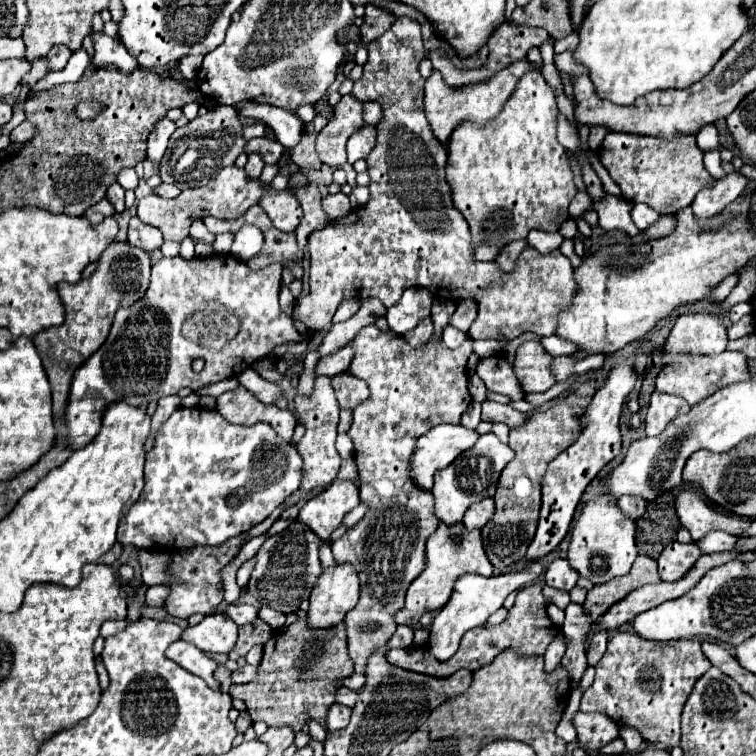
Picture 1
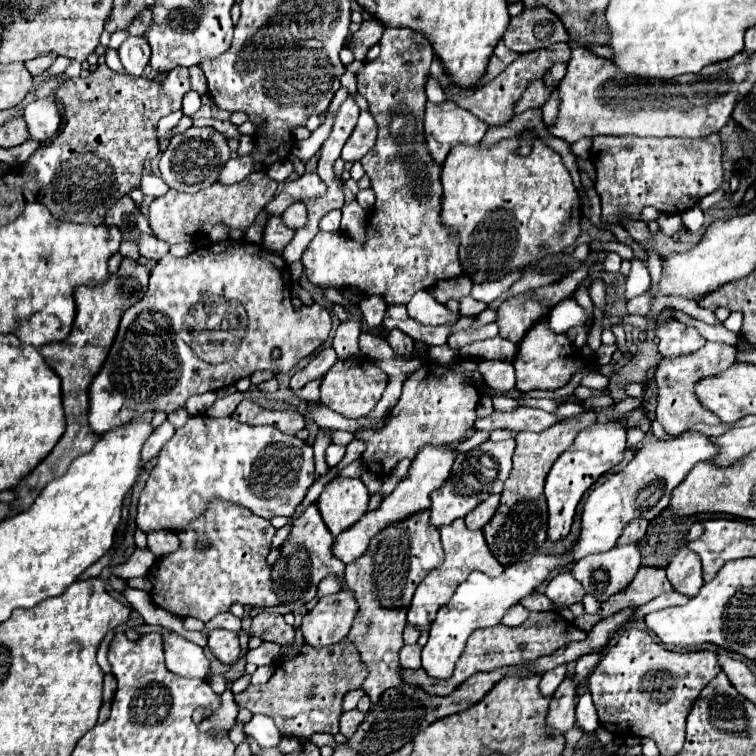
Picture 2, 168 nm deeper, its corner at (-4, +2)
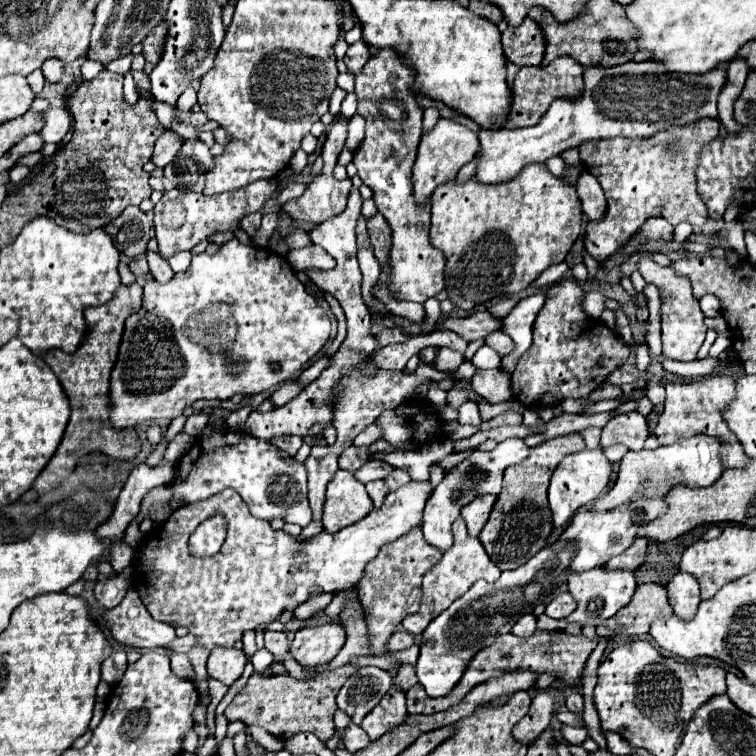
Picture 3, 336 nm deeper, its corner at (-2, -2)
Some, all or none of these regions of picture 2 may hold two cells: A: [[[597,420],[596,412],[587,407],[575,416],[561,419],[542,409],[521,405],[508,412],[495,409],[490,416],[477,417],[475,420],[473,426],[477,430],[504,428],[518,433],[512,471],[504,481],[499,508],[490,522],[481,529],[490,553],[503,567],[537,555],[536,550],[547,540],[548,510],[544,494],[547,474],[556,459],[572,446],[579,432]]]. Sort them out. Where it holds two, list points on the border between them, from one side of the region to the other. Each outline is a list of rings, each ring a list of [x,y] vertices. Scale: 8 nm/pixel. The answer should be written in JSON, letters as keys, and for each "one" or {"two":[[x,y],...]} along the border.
{"A":{"two":[[561,419],[541,431],[524,430],[518,433]]}}

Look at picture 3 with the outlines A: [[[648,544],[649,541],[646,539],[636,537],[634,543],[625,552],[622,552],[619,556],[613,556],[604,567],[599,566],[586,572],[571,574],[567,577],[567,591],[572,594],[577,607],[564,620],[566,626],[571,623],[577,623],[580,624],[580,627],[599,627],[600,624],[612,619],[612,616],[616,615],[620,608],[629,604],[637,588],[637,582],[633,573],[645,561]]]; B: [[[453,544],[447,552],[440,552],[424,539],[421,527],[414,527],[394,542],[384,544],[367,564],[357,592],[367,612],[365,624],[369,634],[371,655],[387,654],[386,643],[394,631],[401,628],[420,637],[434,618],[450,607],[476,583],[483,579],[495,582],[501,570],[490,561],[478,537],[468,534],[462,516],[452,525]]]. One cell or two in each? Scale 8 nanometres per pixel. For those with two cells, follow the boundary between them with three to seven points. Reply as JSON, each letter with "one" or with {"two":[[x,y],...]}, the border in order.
{"A":{"two":[[602,567],[608,570],[623,569],[633,572]]},"B":{"two":[[443,553],[439,560],[422,577],[422,596],[419,607],[400,623],[400,627]]}}

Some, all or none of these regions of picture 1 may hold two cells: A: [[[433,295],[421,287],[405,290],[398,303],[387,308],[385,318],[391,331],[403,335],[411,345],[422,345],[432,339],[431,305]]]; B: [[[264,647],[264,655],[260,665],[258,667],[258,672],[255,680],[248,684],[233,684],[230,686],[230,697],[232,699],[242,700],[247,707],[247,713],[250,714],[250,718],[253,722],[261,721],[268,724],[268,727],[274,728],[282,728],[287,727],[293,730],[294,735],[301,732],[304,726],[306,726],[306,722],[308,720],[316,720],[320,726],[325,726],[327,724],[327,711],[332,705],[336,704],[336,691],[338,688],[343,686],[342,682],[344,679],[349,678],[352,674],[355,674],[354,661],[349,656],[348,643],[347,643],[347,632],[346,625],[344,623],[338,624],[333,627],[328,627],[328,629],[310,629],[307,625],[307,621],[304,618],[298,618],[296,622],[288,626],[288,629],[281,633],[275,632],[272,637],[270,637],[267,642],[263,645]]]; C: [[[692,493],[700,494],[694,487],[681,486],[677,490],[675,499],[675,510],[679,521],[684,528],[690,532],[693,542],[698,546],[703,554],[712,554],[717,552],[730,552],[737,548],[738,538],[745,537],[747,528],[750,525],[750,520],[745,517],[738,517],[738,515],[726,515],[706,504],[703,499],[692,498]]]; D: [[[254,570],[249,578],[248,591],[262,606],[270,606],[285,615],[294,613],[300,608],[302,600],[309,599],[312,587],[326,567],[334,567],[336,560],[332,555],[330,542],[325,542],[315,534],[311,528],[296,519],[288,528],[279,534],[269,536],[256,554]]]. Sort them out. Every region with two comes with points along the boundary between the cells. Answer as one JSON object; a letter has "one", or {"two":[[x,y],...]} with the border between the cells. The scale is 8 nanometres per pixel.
{"A":{"two":[[430,317],[422,319],[403,335]]},"B":"one","C":{"two":[[738,537],[725,531],[713,530],[702,536],[695,543]]},"D":{"two":[[323,541],[318,550],[318,559],[323,568]]}}

